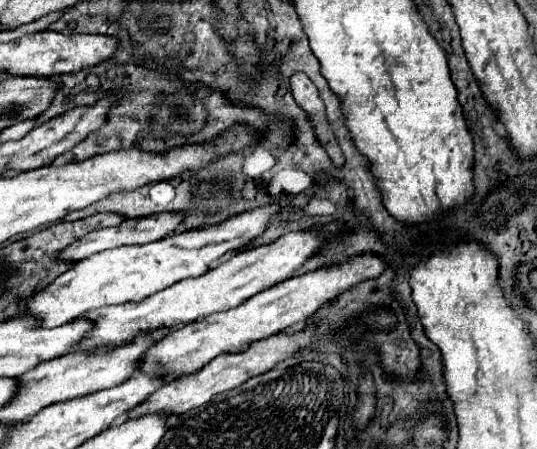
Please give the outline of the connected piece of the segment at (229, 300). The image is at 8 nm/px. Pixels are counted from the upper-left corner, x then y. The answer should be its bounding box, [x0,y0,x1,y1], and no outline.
[78,221,354,349]

